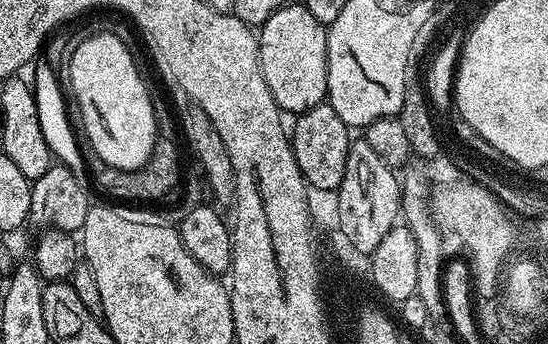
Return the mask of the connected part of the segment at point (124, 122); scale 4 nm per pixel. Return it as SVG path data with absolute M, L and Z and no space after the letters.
M105 29L98 35L89 35L84 40L83 38L78 42L77 48L73 50L73 56L67 60L67 67L69 67L69 83L73 86L71 89L71 95L77 99L79 109L83 113L83 125L87 129L87 137L89 138L89 144L93 150L93 155L96 158L101 158L100 162L107 167L114 167L120 171L140 171L145 166L145 162L151 157L153 152L153 146L157 144L158 133L157 133L157 116L158 114L153 111L151 101L151 91L145 88L145 79L141 76L141 71L137 68L137 63L133 60L134 52L129 50L127 45L119 39L119 37L113 35L112 30Z

